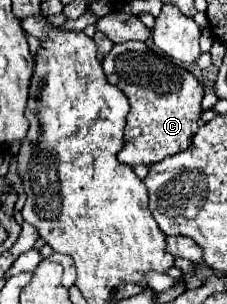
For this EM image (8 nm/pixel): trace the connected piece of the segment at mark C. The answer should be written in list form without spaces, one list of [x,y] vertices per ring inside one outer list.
[[[126,41],[112,47],[102,61],[108,83],[120,87],[130,99],[130,113],[124,127],[124,147],[118,161],[126,165],[150,165],[176,155],[192,143],[202,113],[204,89],[196,77],[176,65],[166,53],[154,51],[146,43]]]

